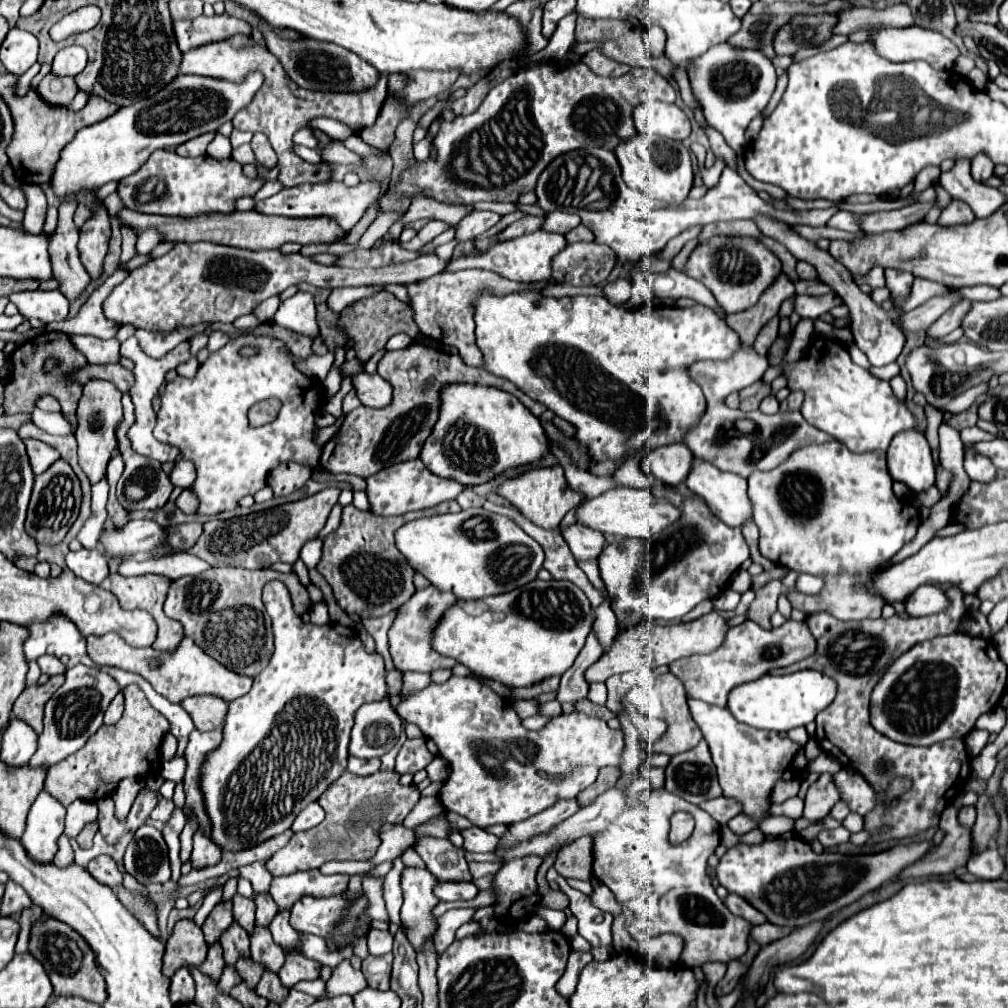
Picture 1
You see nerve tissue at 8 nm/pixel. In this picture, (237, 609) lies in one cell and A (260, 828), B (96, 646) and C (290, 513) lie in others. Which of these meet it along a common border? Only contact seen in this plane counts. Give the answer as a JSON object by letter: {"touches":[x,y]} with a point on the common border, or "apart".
{"A":{"touches":[270,617]},"B":{"touches":[216,659]},"C":{"touches":[239,567]}}

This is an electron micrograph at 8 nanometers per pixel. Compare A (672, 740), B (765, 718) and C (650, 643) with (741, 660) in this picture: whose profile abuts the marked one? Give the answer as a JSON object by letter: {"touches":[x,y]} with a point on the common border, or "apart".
{"A":{"touches":[681,681]},"B":{"touches":[745,683]},"C":{"touches":[703,653]}}

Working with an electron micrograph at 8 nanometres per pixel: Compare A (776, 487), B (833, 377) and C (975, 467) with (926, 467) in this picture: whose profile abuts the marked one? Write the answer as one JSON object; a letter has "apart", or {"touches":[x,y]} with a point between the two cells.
{"A":{"touches":[887,467]},"B":{"touches":[898,433]},"C":"apart"}

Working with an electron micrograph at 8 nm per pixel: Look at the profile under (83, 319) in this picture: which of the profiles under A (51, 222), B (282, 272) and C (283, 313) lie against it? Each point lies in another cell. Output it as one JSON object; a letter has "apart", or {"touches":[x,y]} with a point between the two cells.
{"A":"apart","B":{"touches":[107,297]},"C":"apart"}

